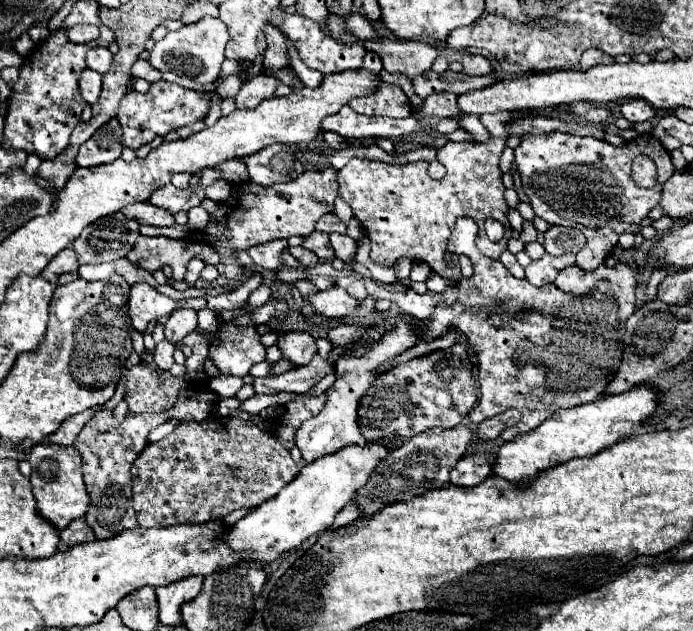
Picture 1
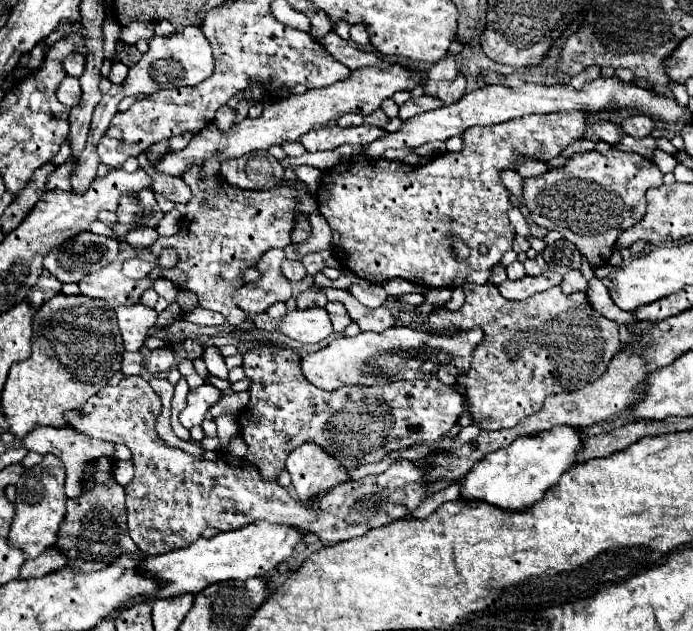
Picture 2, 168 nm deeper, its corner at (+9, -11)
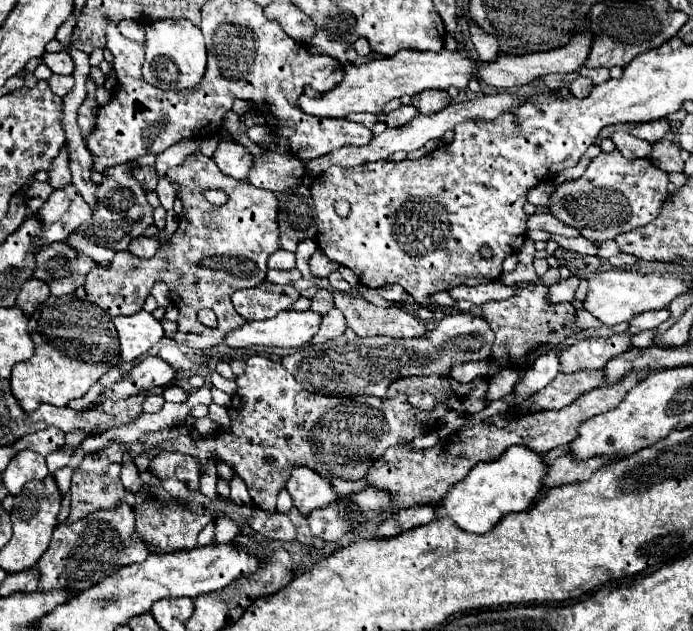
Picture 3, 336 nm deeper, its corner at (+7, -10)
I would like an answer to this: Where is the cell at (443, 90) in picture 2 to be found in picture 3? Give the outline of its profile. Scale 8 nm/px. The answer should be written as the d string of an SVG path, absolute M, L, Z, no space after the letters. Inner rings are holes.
M425 90L425 92L413 96L413 106L421 114L435 114L449 104L451 104L451 96L443 90Z

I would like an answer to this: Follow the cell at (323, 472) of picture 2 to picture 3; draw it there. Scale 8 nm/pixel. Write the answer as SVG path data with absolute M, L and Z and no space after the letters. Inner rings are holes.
M297 466L291 470L291 478L287 482L287 492L293 498L293 504L297 510L307 516L311 510L323 508L331 502L335 502L339 496L333 490L331 482L327 478L321 478L315 470L309 470L307 466Z

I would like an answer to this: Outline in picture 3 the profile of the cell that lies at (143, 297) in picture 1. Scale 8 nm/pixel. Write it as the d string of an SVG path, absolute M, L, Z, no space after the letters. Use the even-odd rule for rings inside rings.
M145 310L133 316L115 316L113 324L121 342L121 358L127 362L143 358L163 338L161 322Z

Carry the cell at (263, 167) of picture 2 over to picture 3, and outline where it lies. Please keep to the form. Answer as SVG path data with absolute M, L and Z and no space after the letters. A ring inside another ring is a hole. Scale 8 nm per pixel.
M221 136L213 160L223 174L235 180L247 180L249 170L253 170L253 154L239 142L233 142L233 138L229 136Z

